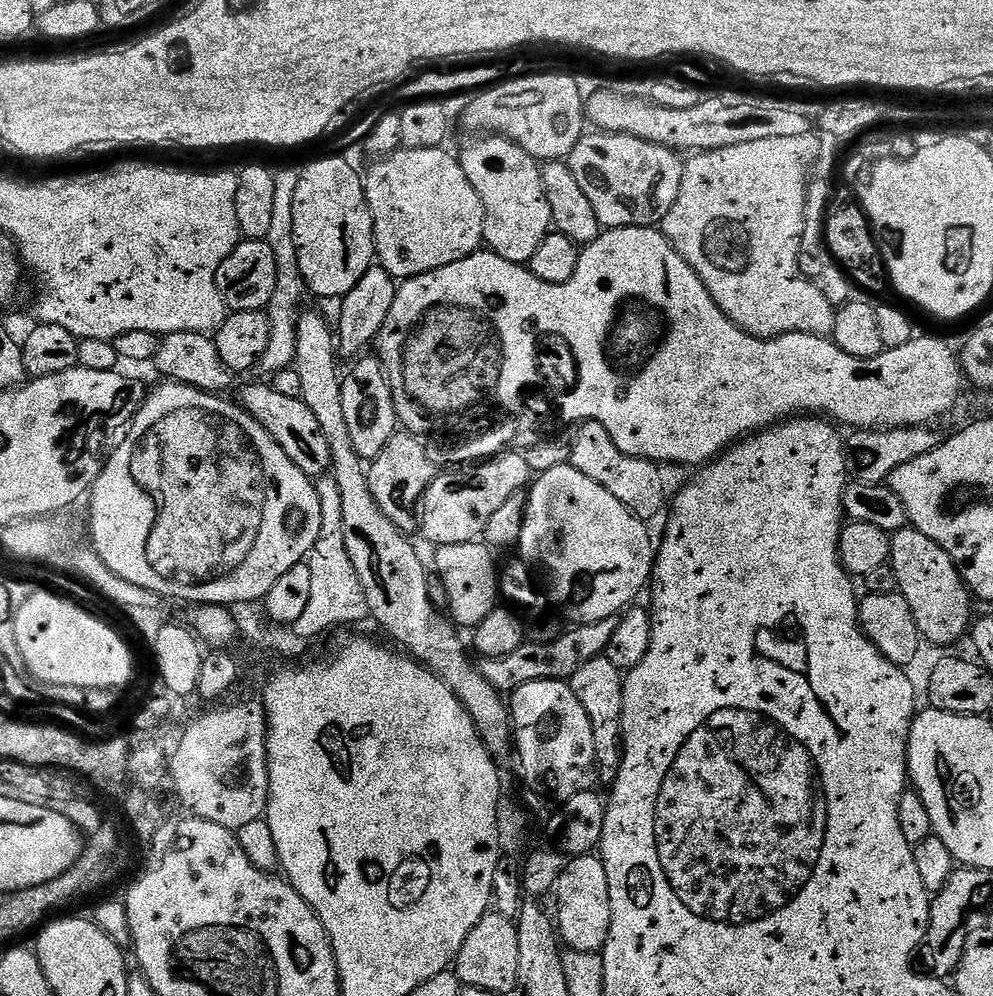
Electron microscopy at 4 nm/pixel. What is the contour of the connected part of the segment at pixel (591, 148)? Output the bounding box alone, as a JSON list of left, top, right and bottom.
[566,130,685,229]

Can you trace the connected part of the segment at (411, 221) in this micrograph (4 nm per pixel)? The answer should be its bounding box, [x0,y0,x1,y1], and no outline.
[363,147,484,282]

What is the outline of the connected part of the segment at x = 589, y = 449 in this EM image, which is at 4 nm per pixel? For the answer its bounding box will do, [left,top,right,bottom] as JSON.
[570,420,666,521]

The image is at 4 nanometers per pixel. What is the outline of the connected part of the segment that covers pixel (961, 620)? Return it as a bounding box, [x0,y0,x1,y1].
[890,526,974,644]

